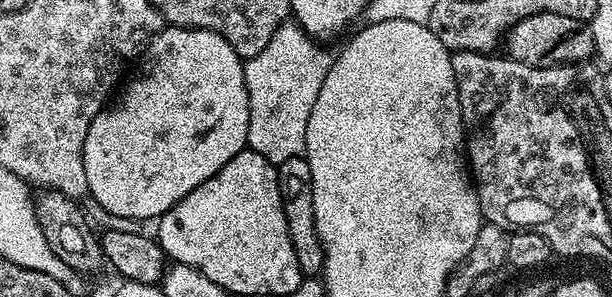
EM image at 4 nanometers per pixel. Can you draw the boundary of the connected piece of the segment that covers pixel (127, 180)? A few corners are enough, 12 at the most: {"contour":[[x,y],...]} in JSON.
{"contour":[[165,26],[90,122],[88,196],[165,216],[248,148],[244,60]]}

